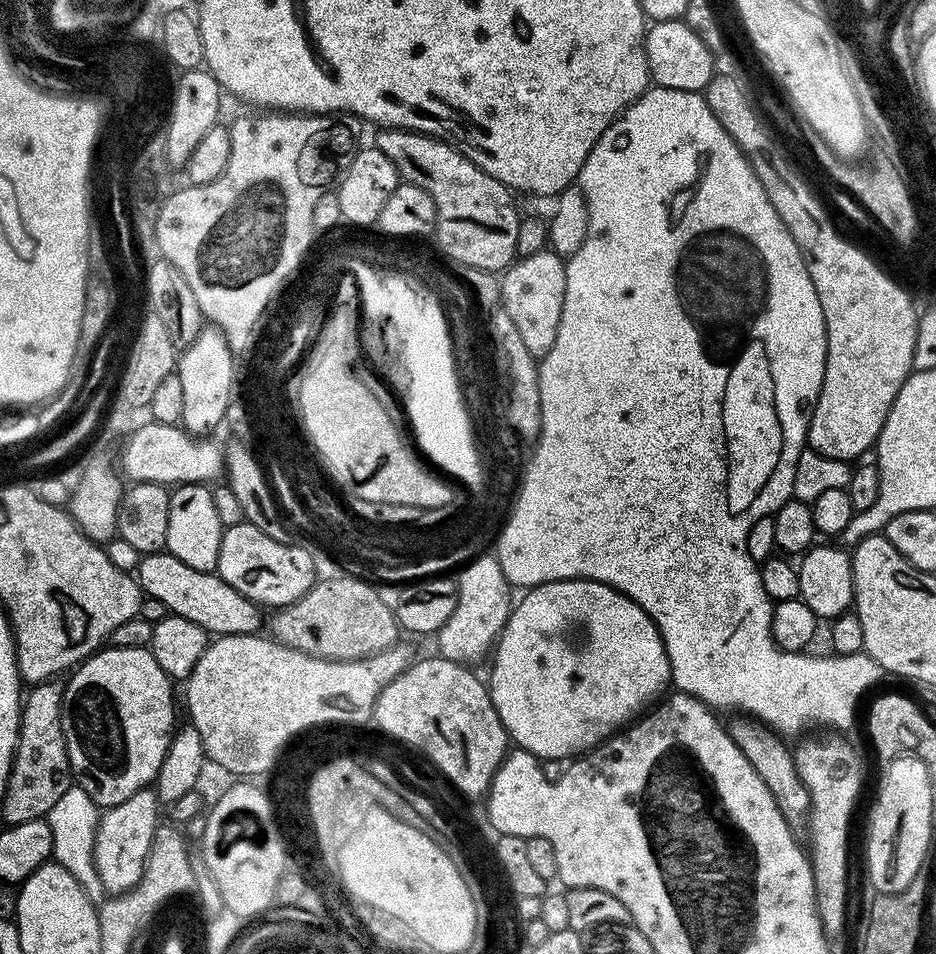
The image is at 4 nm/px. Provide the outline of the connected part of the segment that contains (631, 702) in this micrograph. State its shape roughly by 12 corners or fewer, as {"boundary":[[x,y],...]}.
{"boundary":[[597,580],[515,601],[490,691],[579,757],[669,687],[656,623]]}

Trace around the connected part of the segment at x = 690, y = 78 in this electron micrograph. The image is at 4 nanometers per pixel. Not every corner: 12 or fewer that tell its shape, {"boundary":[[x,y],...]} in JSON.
{"boundary":[[683,19],[644,33],[653,85],[703,93],[714,53]]}

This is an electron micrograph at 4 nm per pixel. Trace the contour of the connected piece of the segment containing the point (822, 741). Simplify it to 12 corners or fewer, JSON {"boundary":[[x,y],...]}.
{"boundary":[[839,735],[794,748],[812,799],[810,859],[829,938],[848,920],[860,768]]}

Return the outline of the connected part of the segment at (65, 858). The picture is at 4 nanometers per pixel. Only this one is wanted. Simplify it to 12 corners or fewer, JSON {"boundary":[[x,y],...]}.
{"boundary":[[77,784],[46,815],[53,861],[97,908],[99,808]]}

